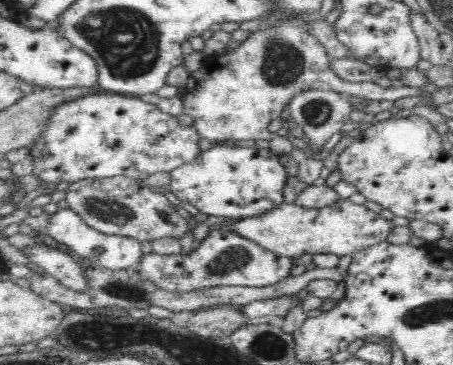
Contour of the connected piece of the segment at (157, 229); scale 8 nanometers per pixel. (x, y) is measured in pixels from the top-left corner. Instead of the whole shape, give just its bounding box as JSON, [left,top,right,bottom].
[65,175,193,242]

